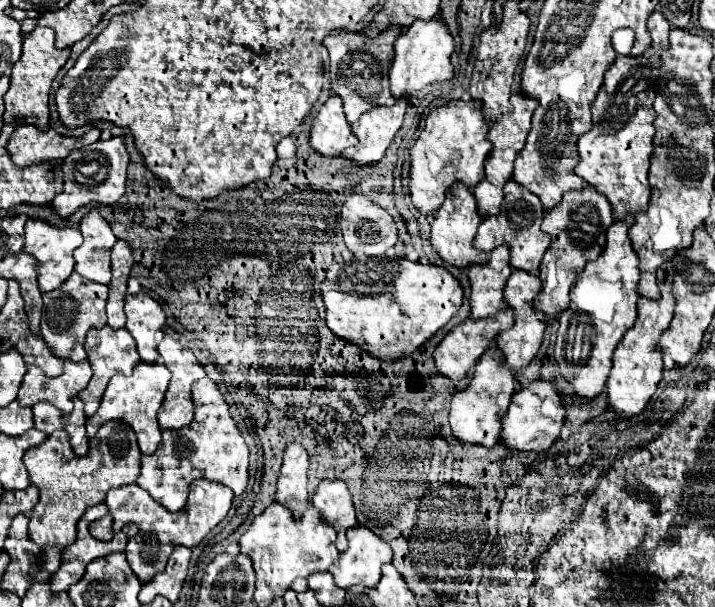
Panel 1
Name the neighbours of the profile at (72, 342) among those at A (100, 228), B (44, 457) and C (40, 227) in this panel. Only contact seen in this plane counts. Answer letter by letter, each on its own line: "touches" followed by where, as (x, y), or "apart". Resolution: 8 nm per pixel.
A: touches (90, 280)
B: apart
C: touches (60, 285)

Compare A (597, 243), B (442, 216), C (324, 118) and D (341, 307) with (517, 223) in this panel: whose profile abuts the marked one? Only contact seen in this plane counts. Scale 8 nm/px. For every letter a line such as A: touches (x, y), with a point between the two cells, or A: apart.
A: touches (549, 242)
B: touches (473, 240)
C: apart
D: apart

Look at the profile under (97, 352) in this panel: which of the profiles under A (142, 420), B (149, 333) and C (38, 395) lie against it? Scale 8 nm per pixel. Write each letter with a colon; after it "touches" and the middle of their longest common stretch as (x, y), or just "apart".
A: touches (107, 386)
B: touches (135, 342)
C: touches (90, 379)

